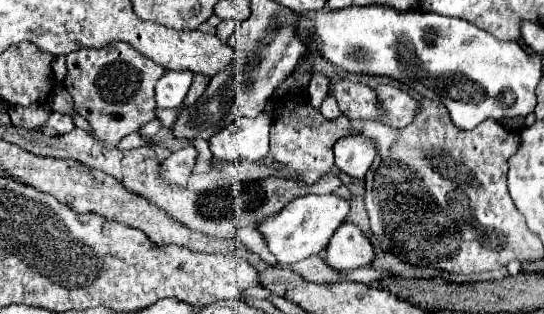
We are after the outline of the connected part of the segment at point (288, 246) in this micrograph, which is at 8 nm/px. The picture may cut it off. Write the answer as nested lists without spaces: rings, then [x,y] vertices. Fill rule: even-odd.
[[[334,194],[328,196],[302,196],[290,202],[282,214],[268,218],[260,224],[260,232],[264,234],[270,252],[276,256],[280,266],[290,266],[294,262],[300,262],[312,254],[322,254],[326,250],[330,238],[338,230],[338,226],[344,224],[346,216],[350,212],[350,204]]]

